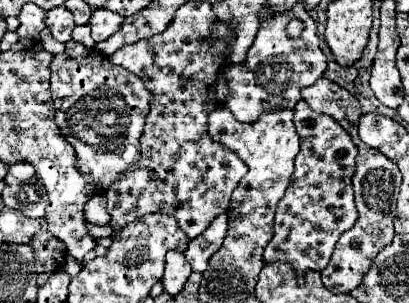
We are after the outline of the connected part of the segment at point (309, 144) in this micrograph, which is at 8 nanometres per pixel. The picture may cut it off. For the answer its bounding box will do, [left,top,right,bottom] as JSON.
[264,99,358,283]

